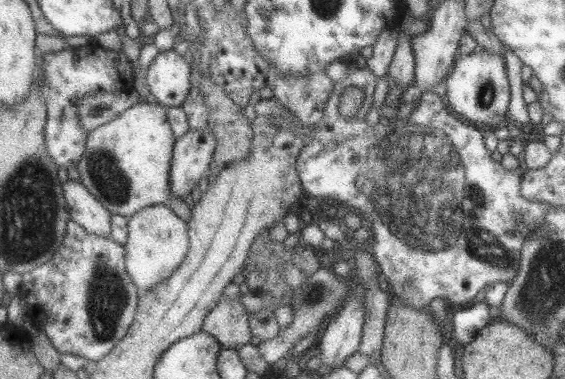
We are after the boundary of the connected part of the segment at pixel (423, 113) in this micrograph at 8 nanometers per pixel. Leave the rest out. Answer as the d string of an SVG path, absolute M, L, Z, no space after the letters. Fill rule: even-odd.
M353 67L346 78L334 84L332 93L325 103L320 121L307 130L307 133L312 133L310 141L302 147L299 155L296 157L296 174L298 175L303 193L319 201L323 206L330 203L337 204L342 210L354 210L370 222L372 225L370 233L374 242L372 246L373 258L375 259L381 278L385 279L389 284L389 292L393 296L393 300L401 303L401 305L411 307L412 309L422 309L434 297L441 297L452 304L466 303L470 299L474 299L476 292L484 288L485 285L496 282L509 283L514 280L518 272L520 250L524 240L532 235L533 231L543 223L549 205L522 199L520 197L520 181L523 171L520 168L506 171L500 162L493 161L492 157L490 157L491 153L484 148L482 131L473 127L472 124L466 123L460 117L454 117L454 115L448 113L446 106L442 104L440 98L434 92L421 93L416 109L412 113L410 112L410 117L398 121L391 119L386 127L379 123L367 125L364 115L372 107L372 92L374 91L374 85L376 85L376 79L377 77L366 68ZM347 87L359 87L362 93L364 93L362 103L350 121L342 119L339 112L340 96L343 91L347 90Z

